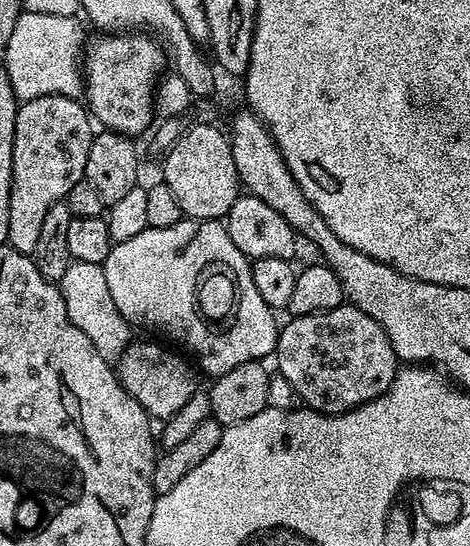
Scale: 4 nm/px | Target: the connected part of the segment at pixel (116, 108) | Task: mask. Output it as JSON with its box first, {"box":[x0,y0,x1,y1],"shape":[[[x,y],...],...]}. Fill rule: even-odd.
{"box":[83,33,167,137],"shape":[[[97,33],[97,36],[90,43],[88,40],[83,47],[83,99],[90,116],[98,124],[101,122],[100,126],[104,130],[118,131],[121,135],[138,137],[137,135],[143,134],[145,130],[148,132],[155,119],[155,96],[158,82],[166,70],[165,63],[167,67],[167,52],[152,34]]]}

